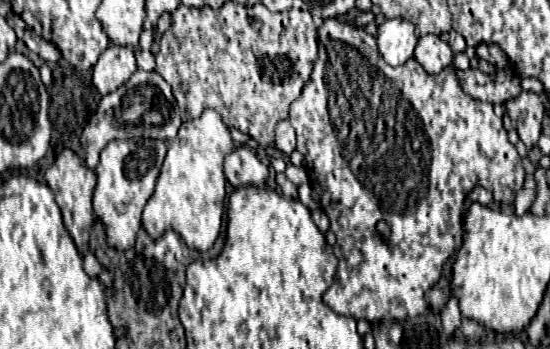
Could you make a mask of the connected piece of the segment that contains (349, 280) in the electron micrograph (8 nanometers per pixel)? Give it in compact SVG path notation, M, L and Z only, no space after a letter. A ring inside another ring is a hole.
M327 18L319 26L319 56L309 82L291 104L289 120L295 126L297 150L305 156L305 170L311 186L321 198L319 204L323 212L329 216L329 230L337 236L333 252L339 266L335 284L323 294L323 302L337 314L351 316L355 320L405 320L425 314L429 308L425 294L437 284L443 264L462 244L466 194L475 186L485 186L491 190L494 202L503 206L513 202L515 192L519 192L525 182L521 158L515 146L507 140L502 118L495 116L491 104L483 104L463 92L453 66L435 76L427 74L415 58L393 68L385 64L383 56L379 56L375 36L367 34L363 26L351 26L351 22L343 18ZM333 126L339 130L339 138L347 140L345 158L351 168L341 156L341 146ZM379 220L387 220L391 226L391 240L387 244L375 232L375 224Z

